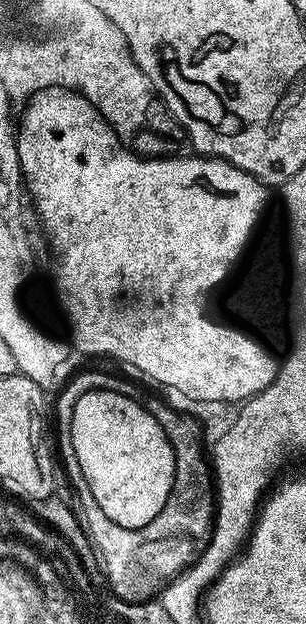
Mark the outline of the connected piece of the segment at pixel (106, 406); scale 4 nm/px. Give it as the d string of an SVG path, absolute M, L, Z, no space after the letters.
M89 390L75 405L70 431L77 440L77 453L81 457L81 465L85 465L85 473L89 473L89 481L93 493L97 493L97 501L105 505L109 517L113 517L119 527L141 529L151 523L151 519L155 519L159 511L163 511L167 495L171 495L173 455L171 443L168 442L163 427L156 422L155 415L139 403L133 402L127 395L109 390Z

